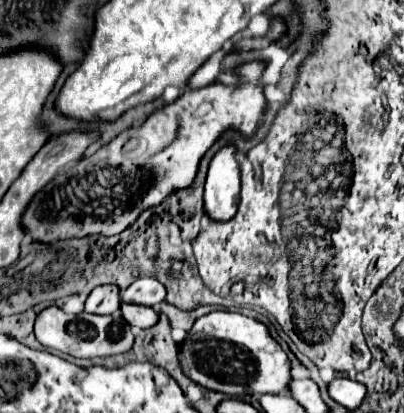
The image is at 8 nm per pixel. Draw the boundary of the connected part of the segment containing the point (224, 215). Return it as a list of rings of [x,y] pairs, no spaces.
[[[235,147],[221,149],[207,173],[205,193],[203,193],[203,211],[211,221],[229,221],[233,219],[239,203],[239,165],[235,161]]]

